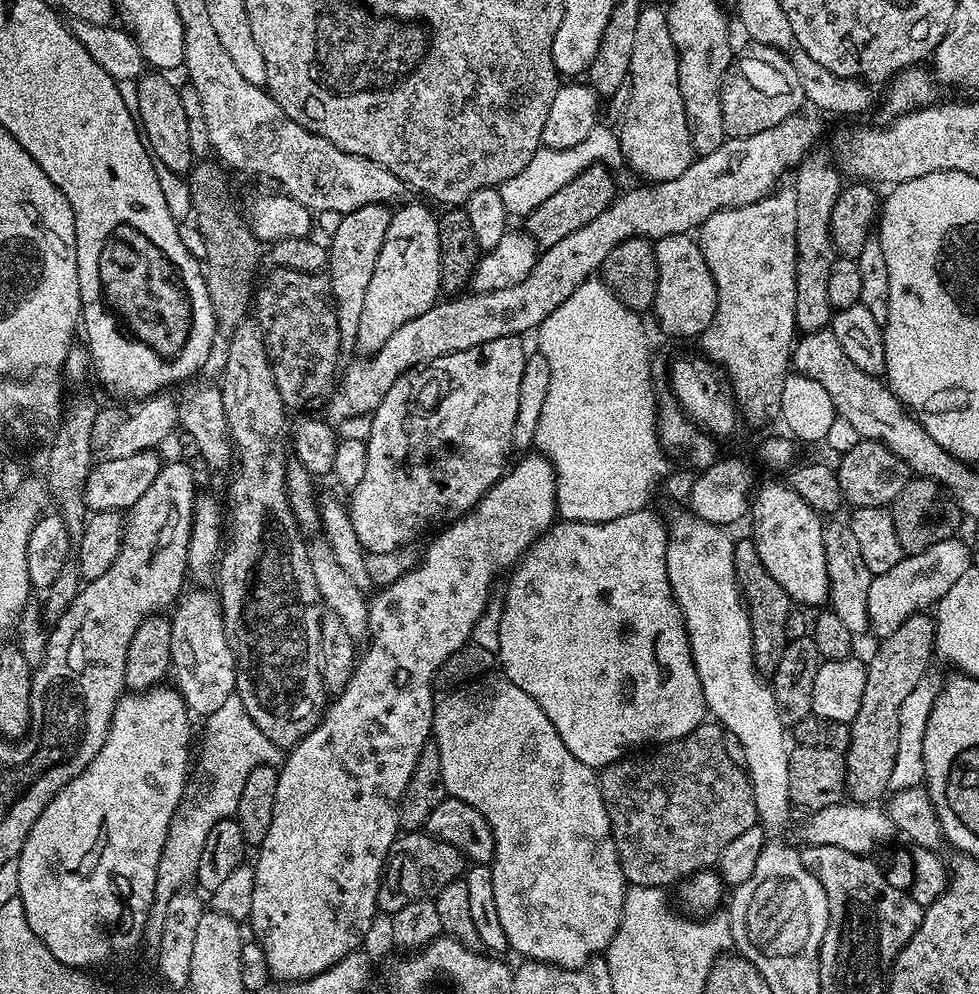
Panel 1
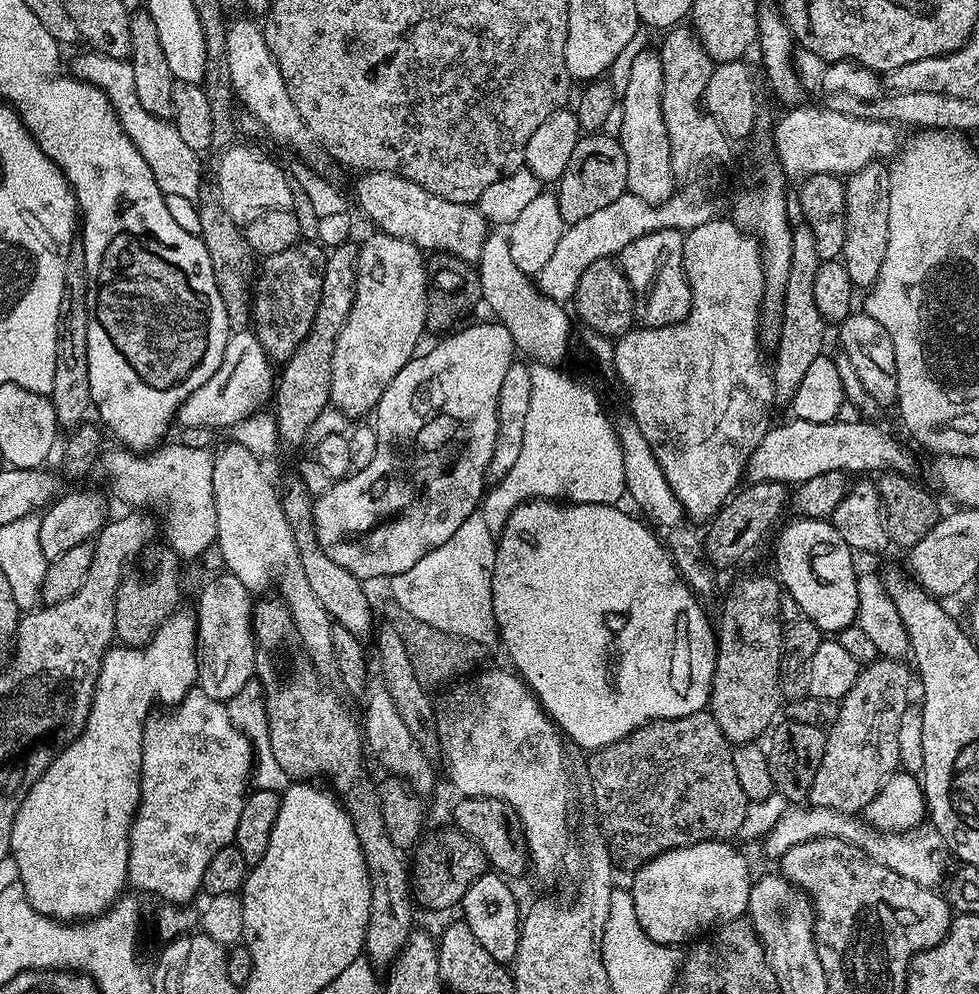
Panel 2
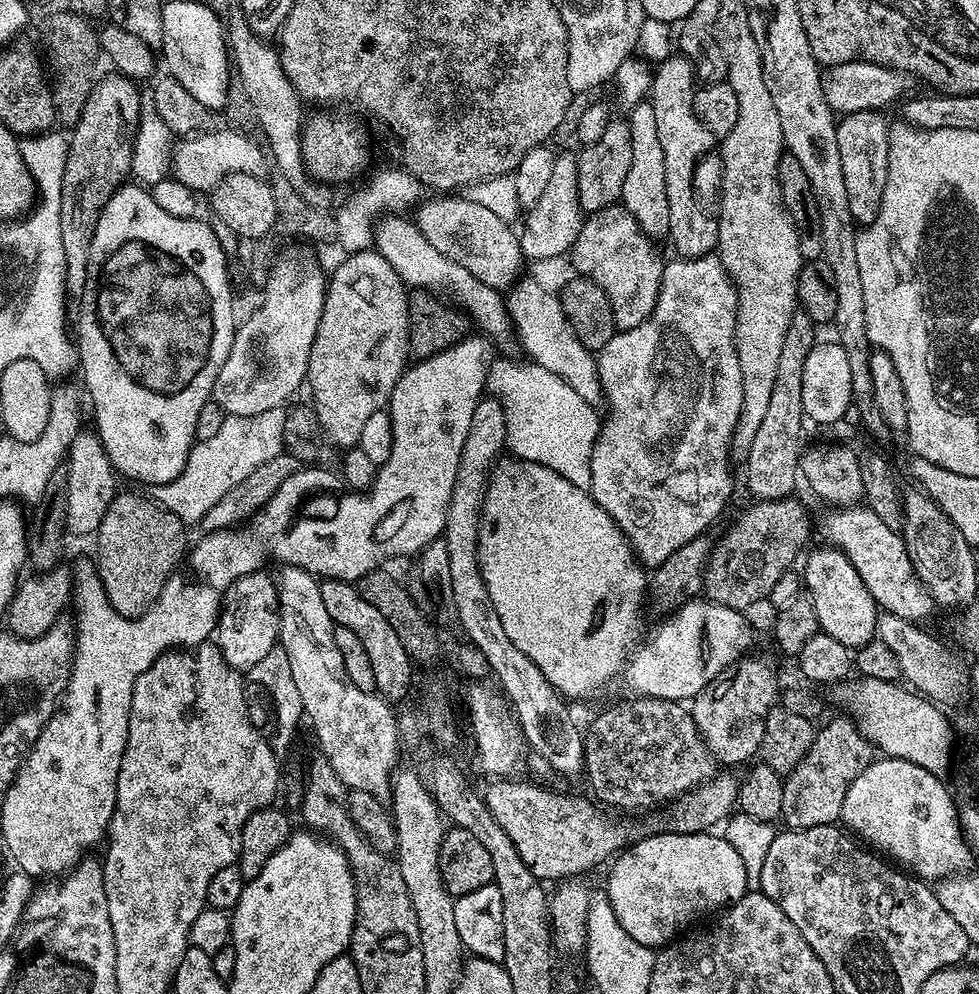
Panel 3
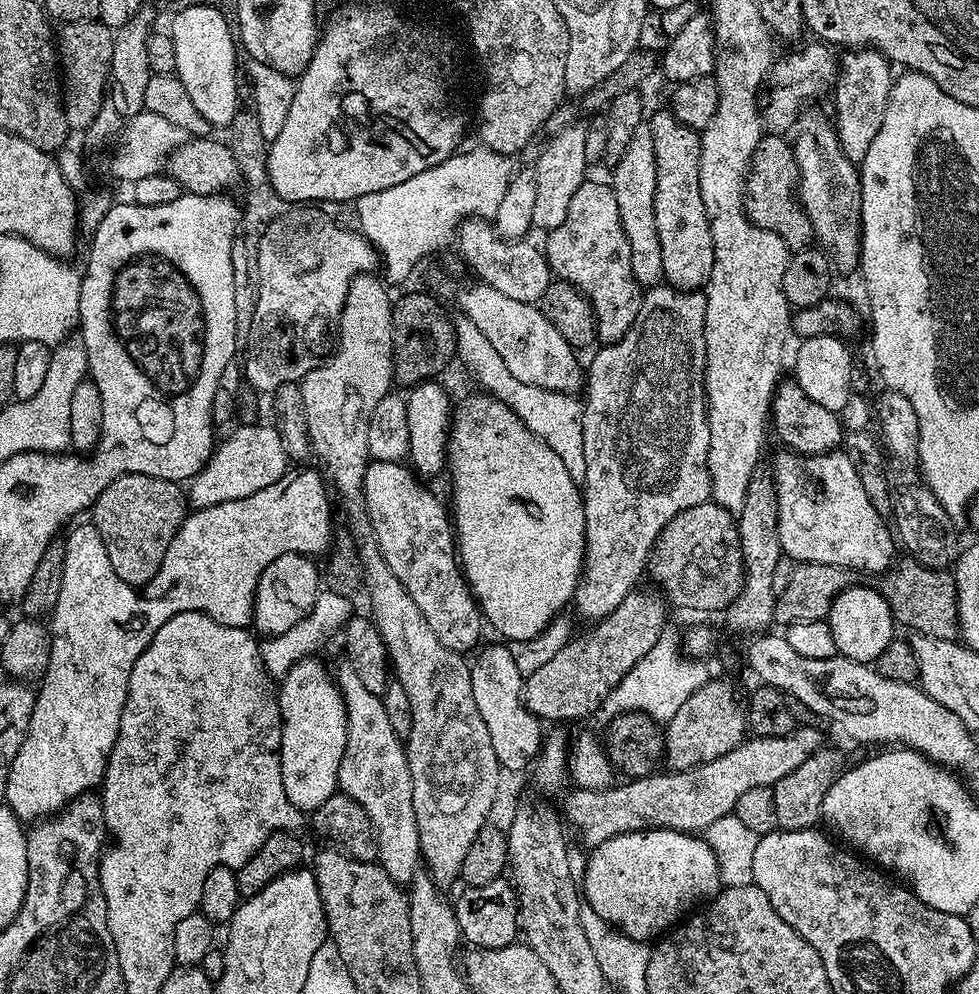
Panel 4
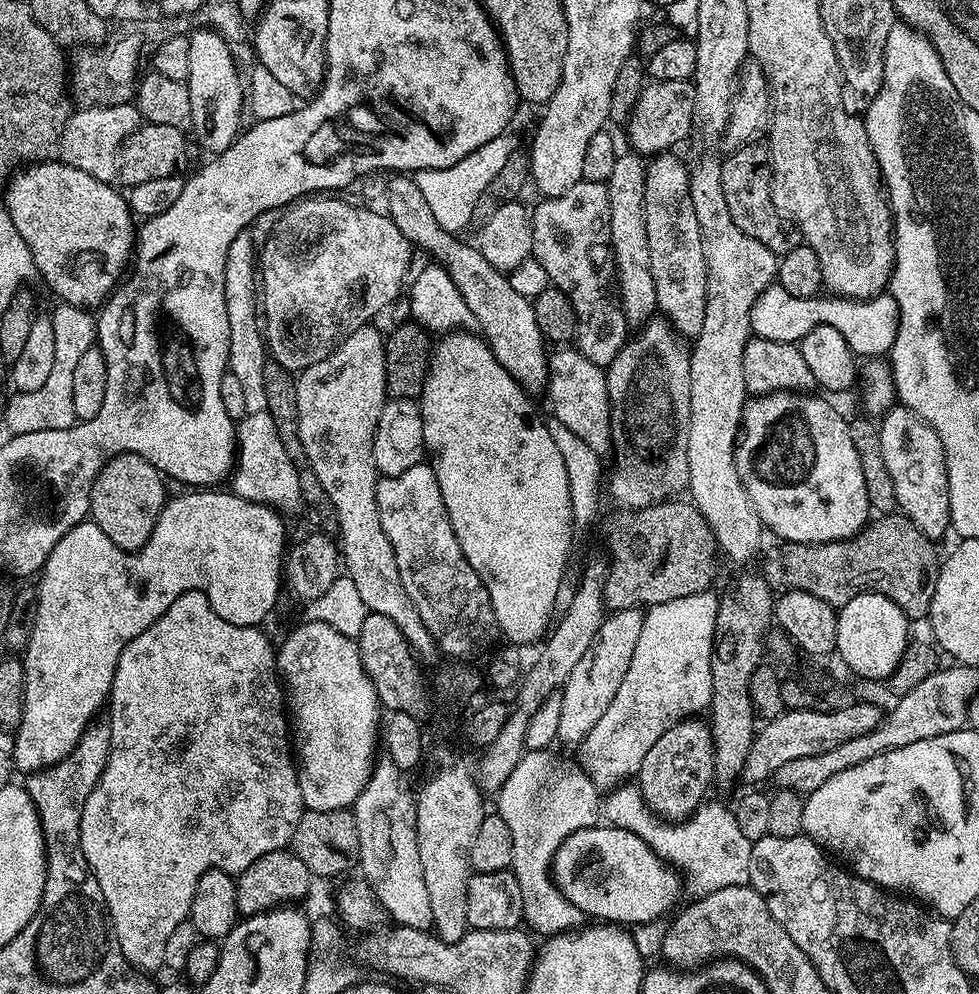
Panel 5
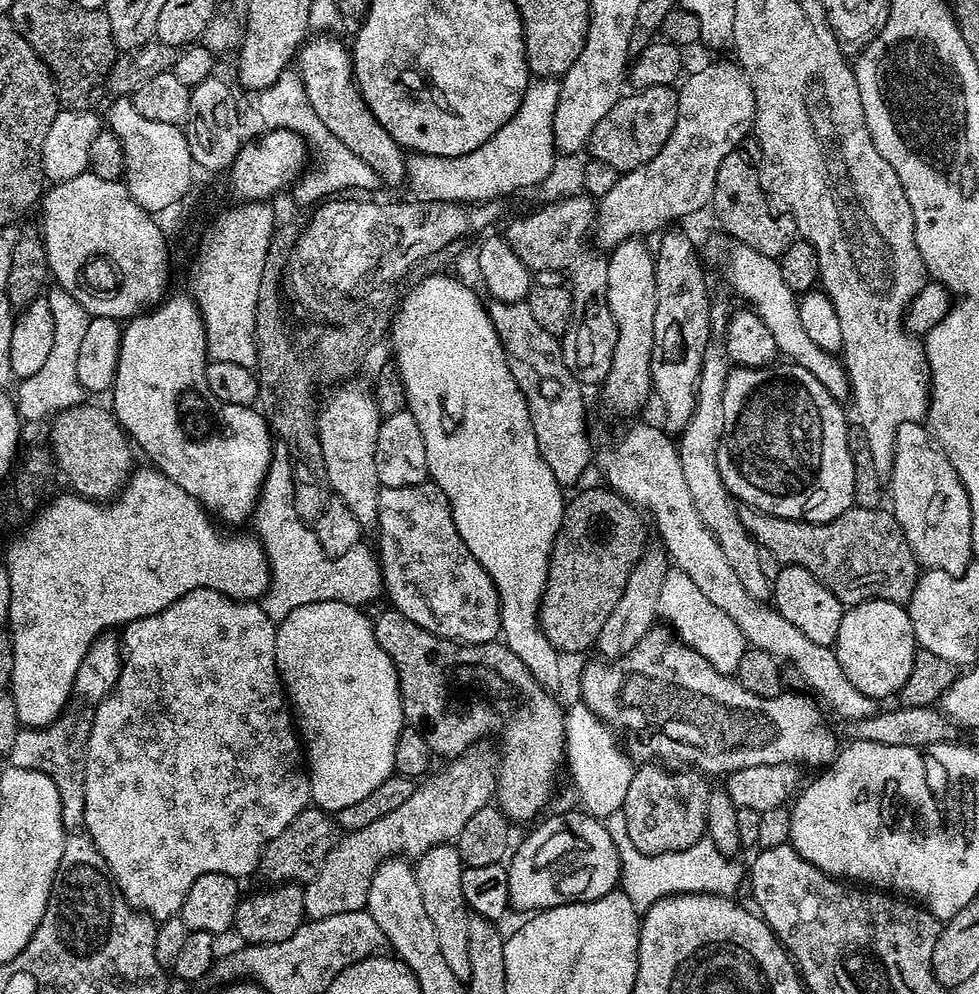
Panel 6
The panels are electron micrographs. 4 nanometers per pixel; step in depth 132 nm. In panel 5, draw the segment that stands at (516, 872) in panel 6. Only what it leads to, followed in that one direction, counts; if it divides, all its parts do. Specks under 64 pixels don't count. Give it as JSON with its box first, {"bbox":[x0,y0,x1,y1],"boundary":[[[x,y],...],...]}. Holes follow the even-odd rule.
{"bbox":[550,827,682,926],"boundary":[[[604,827],[580,829],[565,838],[556,856],[552,858],[550,869],[557,889],[584,912],[585,917],[595,918],[600,922],[635,926],[661,919],[666,914],[663,912],[668,912],[675,906],[676,899],[680,896],[680,888],[682,892],[682,880],[677,869],[661,860],[649,844],[638,838],[638,834],[627,832],[625,828]]]}

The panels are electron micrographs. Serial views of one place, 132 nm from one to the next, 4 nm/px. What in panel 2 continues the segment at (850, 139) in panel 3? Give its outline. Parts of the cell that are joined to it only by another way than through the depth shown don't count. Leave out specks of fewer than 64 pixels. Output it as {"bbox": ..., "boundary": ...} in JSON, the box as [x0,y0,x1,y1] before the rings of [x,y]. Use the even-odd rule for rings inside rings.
{"bbox":[842,162,890,290],"boundary":[[[880,162],[868,164],[862,170],[847,177],[846,194],[846,242],[842,259],[846,270],[850,270],[853,289],[871,290],[886,258],[886,242],[890,242],[890,182],[889,169]]]}

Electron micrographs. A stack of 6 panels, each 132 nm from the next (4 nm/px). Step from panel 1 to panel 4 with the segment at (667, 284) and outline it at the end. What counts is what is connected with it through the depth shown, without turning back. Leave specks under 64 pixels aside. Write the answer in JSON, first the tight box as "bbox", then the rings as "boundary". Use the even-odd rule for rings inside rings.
{"bbox":[542,178,644,344],"boundary":[[[585,178],[574,190],[574,198],[570,198],[570,210],[566,210],[566,222],[562,226],[551,229],[547,233],[548,241],[542,244],[544,257],[552,267],[555,279],[573,284],[592,304],[596,312],[596,335],[604,344],[613,344],[621,340],[634,326],[634,318],[638,318],[638,310],[644,301],[644,292],[640,283],[634,278],[634,270],[630,267],[630,242],[626,242],[626,230],[622,230],[622,218],[618,214],[618,198],[614,198],[611,183]]]}

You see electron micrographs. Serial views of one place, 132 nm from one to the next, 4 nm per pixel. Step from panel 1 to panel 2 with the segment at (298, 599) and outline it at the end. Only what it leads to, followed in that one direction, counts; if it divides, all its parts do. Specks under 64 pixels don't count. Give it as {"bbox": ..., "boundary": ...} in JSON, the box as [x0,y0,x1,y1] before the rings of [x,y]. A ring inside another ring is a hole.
{"bbox":[252,598,414,965],"boundary":[[[268,598],[255,601],[252,634],[256,643],[255,679],[259,680],[264,691],[270,750],[274,750],[274,759],[293,781],[308,782],[316,778],[312,776],[329,776],[332,779],[331,787],[348,809],[348,816],[356,827],[372,883],[370,922],[364,939],[364,952],[373,965],[391,965],[414,930],[409,861],[405,853],[390,842],[390,834],[386,834],[374,780],[372,784],[364,769],[361,725],[357,721],[355,724],[347,706],[330,689],[324,688],[319,674],[307,660],[309,657],[300,656],[301,649],[294,639],[292,616],[288,609],[279,599],[264,599]]]}

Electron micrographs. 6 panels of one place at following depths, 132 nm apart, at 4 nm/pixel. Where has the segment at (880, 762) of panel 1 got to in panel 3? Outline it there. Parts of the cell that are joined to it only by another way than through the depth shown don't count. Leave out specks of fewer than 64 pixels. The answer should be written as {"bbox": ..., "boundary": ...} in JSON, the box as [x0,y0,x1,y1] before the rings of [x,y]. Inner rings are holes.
{"bbox":[780,714,874,829],"boundary":[[[839,714],[823,729],[817,731],[810,750],[798,766],[783,777],[782,810],[780,815],[789,829],[813,828],[823,824],[836,824],[846,790],[850,782],[866,770],[874,759],[874,745],[860,733],[856,721]]]}

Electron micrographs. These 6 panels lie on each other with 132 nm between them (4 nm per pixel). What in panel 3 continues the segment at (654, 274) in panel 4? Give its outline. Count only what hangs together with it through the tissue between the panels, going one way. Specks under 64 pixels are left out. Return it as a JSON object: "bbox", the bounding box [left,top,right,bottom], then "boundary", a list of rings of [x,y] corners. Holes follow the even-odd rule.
{"bbox":[620,102,670,242],"boundary":[[[651,102],[638,103],[630,109],[626,119],[630,126],[630,147],[634,150],[634,158],[630,158],[630,171],[626,174],[626,182],[622,182],[620,200],[622,207],[634,214],[638,226],[642,226],[646,235],[653,241],[660,242],[670,230],[670,202],[666,202],[666,170],[654,118],[654,106]]]}

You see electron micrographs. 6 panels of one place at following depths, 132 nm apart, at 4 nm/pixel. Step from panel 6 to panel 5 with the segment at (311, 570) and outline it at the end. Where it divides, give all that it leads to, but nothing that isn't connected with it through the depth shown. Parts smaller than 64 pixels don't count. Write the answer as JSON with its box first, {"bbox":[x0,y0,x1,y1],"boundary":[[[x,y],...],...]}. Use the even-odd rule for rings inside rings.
{"bbox":[230,410,303,514],"boundary":[[[267,410],[247,414],[237,423],[237,458],[230,476],[230,486],[236,496],[289,514],[303,505],[299,476]]]}

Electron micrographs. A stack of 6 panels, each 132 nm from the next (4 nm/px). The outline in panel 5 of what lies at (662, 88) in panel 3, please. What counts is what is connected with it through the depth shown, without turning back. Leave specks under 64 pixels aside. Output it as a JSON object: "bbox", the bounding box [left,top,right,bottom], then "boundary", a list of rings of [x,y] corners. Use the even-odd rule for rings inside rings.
{"bbox":[644,151,706,338],"boundary":[[[675,151],[661,152],[647,161],[644,170],[644,213],[646,238],[650,241],[650,274],[654,274],[654,294],[659,315],[663,316],[681,336],[695,338],[702,330],[706,318],[706,254],[702,250],[702,230],[698,230],[698,217],[694,215],[694,202],[690,202],[689,165],[676,157]]]}

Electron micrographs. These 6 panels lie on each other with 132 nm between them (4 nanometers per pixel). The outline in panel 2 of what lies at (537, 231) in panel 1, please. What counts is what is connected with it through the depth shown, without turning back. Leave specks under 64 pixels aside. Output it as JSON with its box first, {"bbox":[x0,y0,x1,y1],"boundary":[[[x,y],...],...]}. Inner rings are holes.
{"bbox":[555,134,628,225],"boundary":[[[603,134],[581,135],[574,146],[574,154],[570,154],[570,162],[566,162],[558,187],[560,192],[557,191],[555,197],[565,225],[582,222],[582,218],[603,210],[614,198],[625,195],[628,192],[626,150],[622,150],[619,139]]]}

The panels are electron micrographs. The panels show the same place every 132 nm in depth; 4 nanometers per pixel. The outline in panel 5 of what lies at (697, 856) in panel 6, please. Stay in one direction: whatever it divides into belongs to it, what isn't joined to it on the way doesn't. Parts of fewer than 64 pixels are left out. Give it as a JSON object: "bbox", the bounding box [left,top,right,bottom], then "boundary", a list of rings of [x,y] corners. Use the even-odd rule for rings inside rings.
{"bbox":[602,782,753,897],"boundary":[[[625,782],[618,787],[611,789],[602,800],[602,816],[605,821],[610,822],[613,828],[625,828],[627,832],[638,834],[642,842],[646,842],[656,851],[661,860],[667,862],[671,867],[682,870],[686,877],[686,888],[692,891],[693,897],[705,896],[714,890],[722,890],[722,886],[738,886],[739,884],[748,884],[748,875],[750,874],[750,854],[752,853],[753,841],[742,834],[738,822],[734,822],[734,814],[731,807],[725,804],[711,804],[705,802],[683,822],[674,820],[665,820],[663,816],[658,815],[642,798],[642,790],[639,783]]]}

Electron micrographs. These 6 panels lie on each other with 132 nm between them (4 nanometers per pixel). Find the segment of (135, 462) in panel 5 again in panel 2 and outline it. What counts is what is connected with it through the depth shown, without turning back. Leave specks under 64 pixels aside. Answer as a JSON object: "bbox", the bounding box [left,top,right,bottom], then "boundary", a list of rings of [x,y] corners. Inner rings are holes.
{"bbox":[115,546,182,648],"boundary":[[[168,546],[155,548],[153,547],[143,557],[144,569],[137,576],[129,575],[121,580],[120,588],[116,591],[115,639],[125,648],[143,648],[144,645],[149,644],[152,635],[171,618],[173,612],[181,607],[180,565],[182,560]]]}

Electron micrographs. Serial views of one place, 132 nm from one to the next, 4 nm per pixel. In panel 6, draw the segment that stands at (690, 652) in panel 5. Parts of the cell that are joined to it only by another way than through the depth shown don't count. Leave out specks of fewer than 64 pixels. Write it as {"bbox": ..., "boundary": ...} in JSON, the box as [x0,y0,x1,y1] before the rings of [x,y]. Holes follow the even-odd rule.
{"bbox":[564,567,746,818],"boundary":[[[669,567],[666,574],[666,582],[662,582],[662,594],[658,598],[658,616],[661,621],[686,646],[690,646],[714,666],[724,676],[735,677],[738,670],[738,662],[742,662],[742,654],[746,647],[746,641],[742,630],[723,610],[718,610],[702,590],[698,590],[698,585],[690,579],[690,574],[686,574],[678,567]],[[583,702],[577,703],[577,708],[570,712],[564,729],[564,750],[566,753],[566,768],[572,771],[572,784],[580,795],[583,811],[589,816],[603,818],[621,811],[626,802],[626,790],[630,790],[630,778],[634,771],[633,761],[622,747],[617,733],[613,732],[604,721],[592,713]]]}

